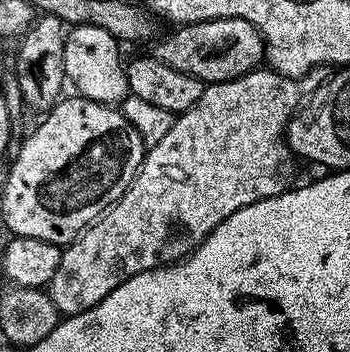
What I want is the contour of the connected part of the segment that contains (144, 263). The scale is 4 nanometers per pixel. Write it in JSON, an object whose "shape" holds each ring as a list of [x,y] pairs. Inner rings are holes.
{"shape":[[[317,67],[306,75],[303,75],[300,79],[293,79],[292,77],[284,77],[278,71],[259,69],[250,71],[246,75],[236,77],[232,81],[212,83],[203,86],[200,101],[196,101],[194,107],[189,107],[187,111],[181,112],[181,114],[175,118],[172,129],[168,129],[168,134],[160,141],[156,141],[156,145],[152,145],[148,148],[146,156],[143,157],[140,169],[136,173],[136,177],[132,181],[130,188],[128,188],[126,192],[103,213],[103,215],[98,216],[89,227],[85,227],[71,243],[67,243],[62,247],[60,265],[56,265],[56,273],[52,273],[52,281],[48,285],[50,300],[56,305],[56,309],[59,313],[63,316],[84,313],[84,309],[92,309],[92,305],[104,301],[104,297],[108,297],[108,293],[112,293],[112,289],[116,289],[116,285],[128,281],[128,277],[132,277],[136,273],[151,271],[157,267],[173,265],[185,259],[187,255],[192,254],[200,244],[206,240],[208,233],[212,233],[212,229],[216,229],[216,225],[220,225],[220,221],[232,217],[232,213],[236,213],[236,209],[244,209],[244,205],[252,205],[261,199],[276,197],[281,191],[287,190],[292,183],[290,174],[294,171],[296,159],[286,143],[286,127],[290,123],[290,118],[296,114],[304,100],[309,97],[318,86],[326,82],[331,74],[331,68]]]}

